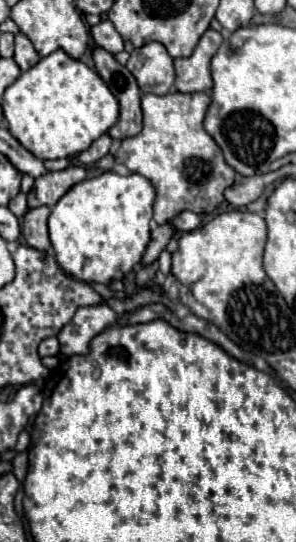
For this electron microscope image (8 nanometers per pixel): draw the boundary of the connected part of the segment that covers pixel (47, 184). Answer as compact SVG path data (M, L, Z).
M71 166L67 170L49 172L41 178L37 178L33 190L29 192L29 208L55 206L63 194L67 194L75 184L83 182L85 178L87 178L87 174L81 166Z

